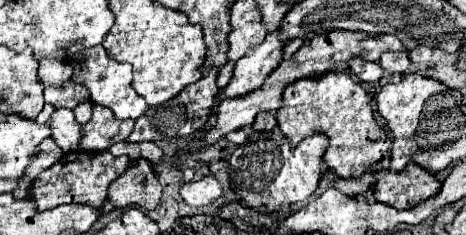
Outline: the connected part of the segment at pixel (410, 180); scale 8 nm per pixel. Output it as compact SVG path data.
M408 164L402 172L392 172L392 170L376 170L372 172L372 176L376 178L374 182L374 198L376 202L382 202L382 204L388 204L388 206L394 206L398 210L402 208L410 208L410 206L416 206L418 202L434 196L438 190L440 190L440 182L436 180L436 176L432 176L428 170L420 168L418 164Z

